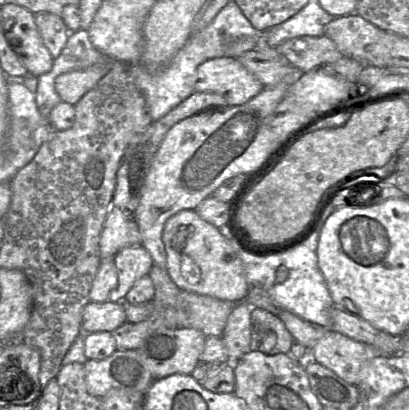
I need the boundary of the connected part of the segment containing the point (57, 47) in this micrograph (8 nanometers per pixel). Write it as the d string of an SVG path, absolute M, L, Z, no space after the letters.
M39 12L34 19L44 46L53 59L57 58L65 47L70 31L61 17L52 13Z

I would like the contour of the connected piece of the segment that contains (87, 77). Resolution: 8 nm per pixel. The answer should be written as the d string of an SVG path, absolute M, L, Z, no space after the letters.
M92 65L85 70L63 73L55 79L55 90L62 102L75 105L106 72L101 65Z

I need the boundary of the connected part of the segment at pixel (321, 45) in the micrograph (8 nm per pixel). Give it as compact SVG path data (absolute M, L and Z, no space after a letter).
M303 36L286 40L275 47L290 65L303 73L332 65L342 59L343 54L327 36Z

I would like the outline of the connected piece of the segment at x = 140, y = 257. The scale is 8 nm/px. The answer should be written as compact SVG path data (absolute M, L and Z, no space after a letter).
M142 245L127 246L113 257L117 270L117 285L109 293L109 301L123 302L130 288L142 277L148 275L154 261Z

